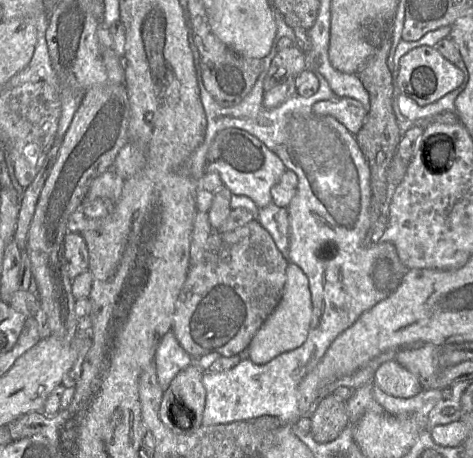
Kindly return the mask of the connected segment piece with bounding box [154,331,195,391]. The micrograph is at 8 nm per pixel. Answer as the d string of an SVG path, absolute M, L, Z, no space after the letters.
M173 331L160 341L154 362L160 387L165 391L176 375L195 360L180 346Z

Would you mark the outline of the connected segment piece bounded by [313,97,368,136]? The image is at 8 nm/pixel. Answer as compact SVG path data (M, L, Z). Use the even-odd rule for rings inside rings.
M335 97L314 103L313 110L317 114L327 114L341 122L354 136L361 129L368 110L361 102L350 97Z

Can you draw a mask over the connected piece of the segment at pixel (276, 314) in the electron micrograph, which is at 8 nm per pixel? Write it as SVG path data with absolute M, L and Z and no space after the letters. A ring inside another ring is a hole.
M289 263L282 299L256 332L246 349L249 352L251 361L257 365L263 365L276 356L301 346L308 335L311 314L312 301L308 277L297 264Z

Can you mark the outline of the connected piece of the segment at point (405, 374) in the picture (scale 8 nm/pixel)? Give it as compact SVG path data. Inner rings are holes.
M394 359L383 362L377 368L373 383L397 398L410 398L423 390L418 379Z

